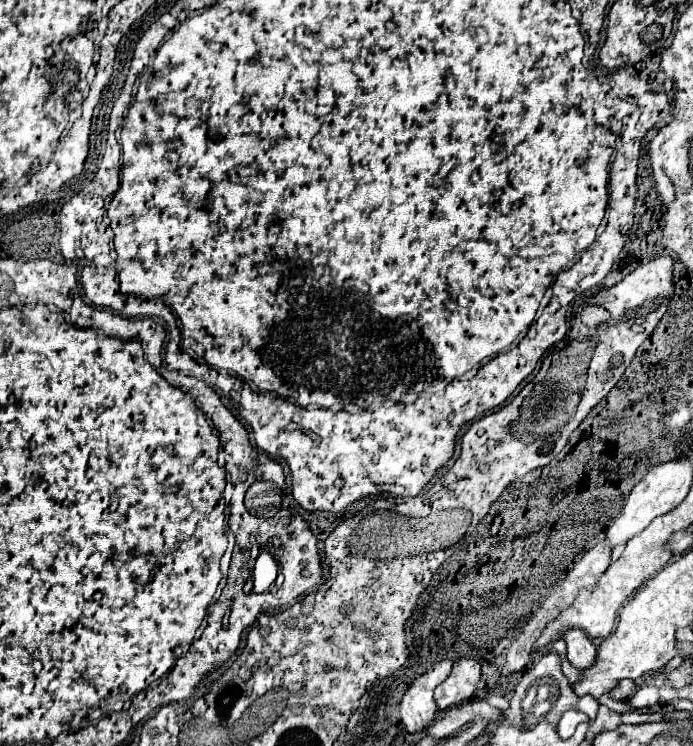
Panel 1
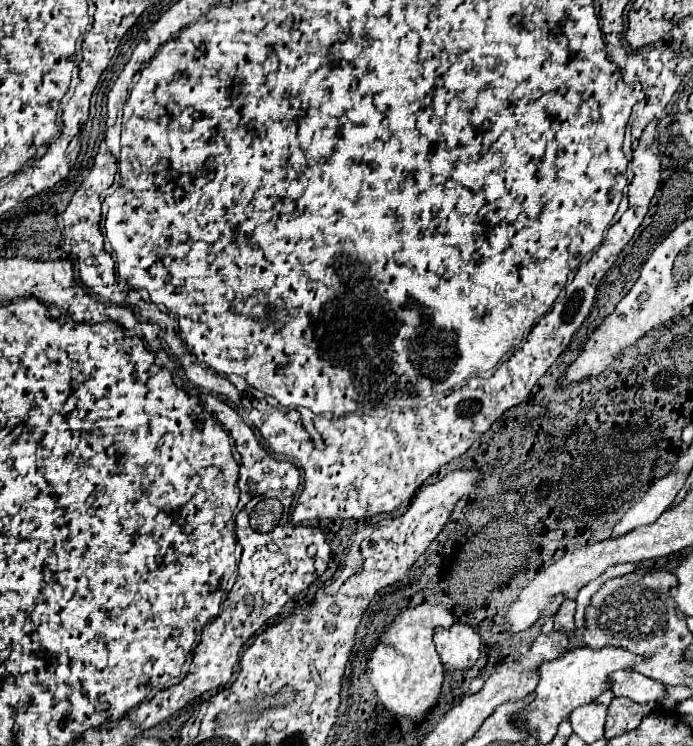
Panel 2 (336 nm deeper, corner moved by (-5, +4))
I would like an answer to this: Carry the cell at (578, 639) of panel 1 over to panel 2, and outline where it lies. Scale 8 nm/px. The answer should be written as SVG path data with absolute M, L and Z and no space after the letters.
M569 598L563 600L561 608L559 608L557 614L553 616L553 618L555 618L555 630L565 628L565 632L571 634L573 628L575 628L575 624L573 624L573 614L575 614L575 600L569 600Z

